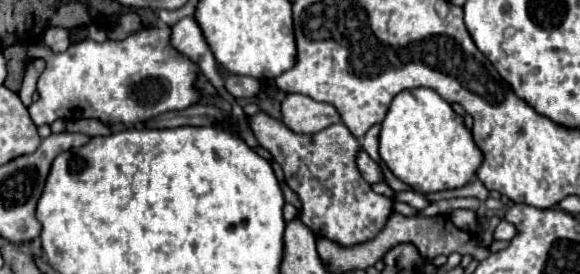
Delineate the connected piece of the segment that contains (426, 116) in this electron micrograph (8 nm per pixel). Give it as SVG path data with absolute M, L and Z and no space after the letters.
M417 87L401 91L389 105L381 123L379 155L397 179L421 193L437 193L463 187L483 163L471 131L451 105L433 89Z

